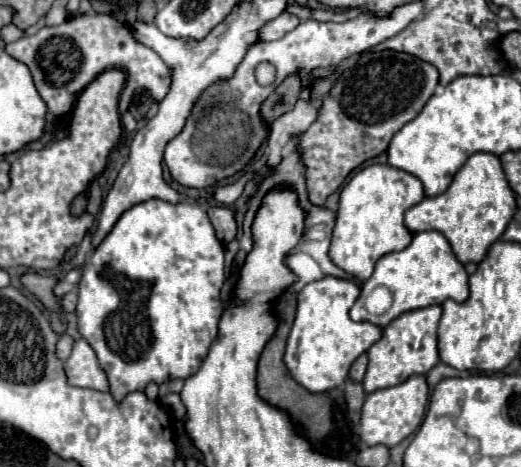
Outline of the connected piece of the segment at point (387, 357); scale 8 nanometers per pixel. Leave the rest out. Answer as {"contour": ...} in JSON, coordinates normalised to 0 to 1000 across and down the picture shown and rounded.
{"contour":[[[820,655],[789,664],[758,681],[735,702],[735,719],[704,749],[708,784],[697,814],[701,839],[720,839],[731,831],[762,827],[793,801],[820,801],[839,775],[839,698],[846,681],[846,655]]]}

